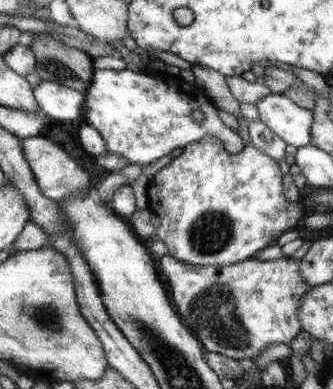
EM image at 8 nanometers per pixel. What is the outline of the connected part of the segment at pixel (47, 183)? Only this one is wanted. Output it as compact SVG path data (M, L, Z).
M40 134L35 137L19 138L22 150L30 168L32 169L37 187L46 198L52 201L60 201L70 195L79 193L88 193L94 187L90 184L90 174L84 171L81 166L76 164L74 158L68 156L66 150L62 150L58 144L54 144L48 136Z

